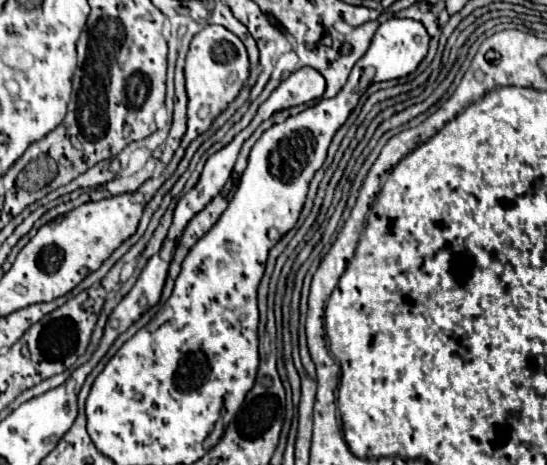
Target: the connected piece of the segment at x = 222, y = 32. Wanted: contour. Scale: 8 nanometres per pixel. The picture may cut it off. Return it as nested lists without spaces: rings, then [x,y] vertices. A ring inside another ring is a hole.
[[[213,24],[213,26],[207,26],[207,28],[203,28],[199,34],[193,36],[189,54],[187,54],[187,64],[185,64],[185,80],[187,80],[187,94],[189,94],[189,110],[187,110],[189,124],[187,124],[187,132],[185,132],[185,136],[183,136],[183,140],[181,140],[179,150],[175,152],[173,160],[167,164],[165,172],[161,174],[163,178],[169,178],[169,176],[175,172],[175,168],[177,168],[179,160],[183,158],[183,152],[185,152],[185,148],[189,146],[189,142],[191,142],[193,138],[197,138],[201,132],[205,132],[205,130],[211,126],[213,118],[215,118],[221,110],[225,110],[225,108],[229,106],[229,102],[233,100],[231,94],[237,96],[239,90],[243,88],[243,84],[247,82],[247,78],[249,78],[249,56],[247,56],[247,50],[245,50],[243,42],[241,42],[233,32],[229,32],[229,30],[223,28],[223,26],[215,26],[215,24]],[[207,82],[221,82],[219,86],[213,86],[213,84],[211,84],[211,90],[223,92],[223,94],[219,94],[219,100],[213,102],[213,96],[211,96],[211,102],[209,102],[209,84],[207,84]]]

